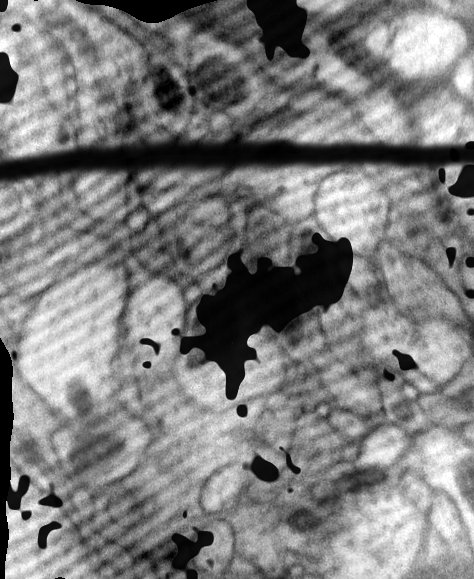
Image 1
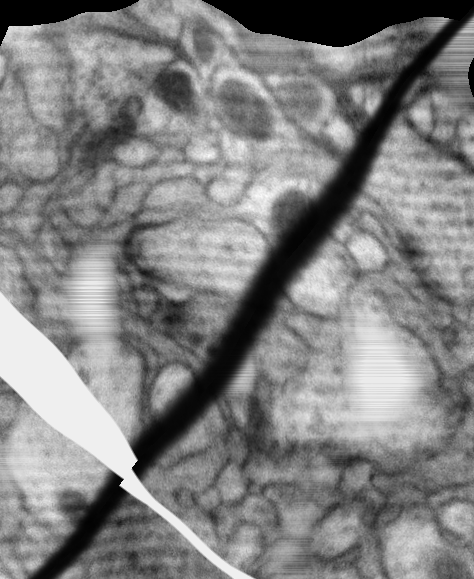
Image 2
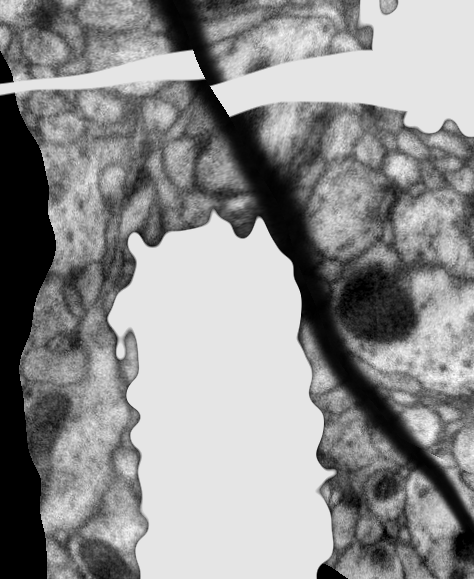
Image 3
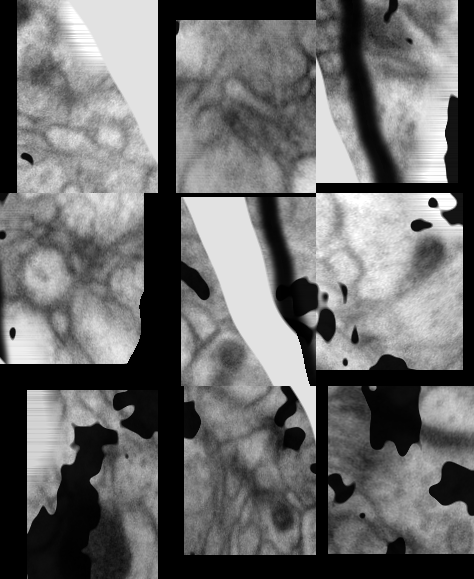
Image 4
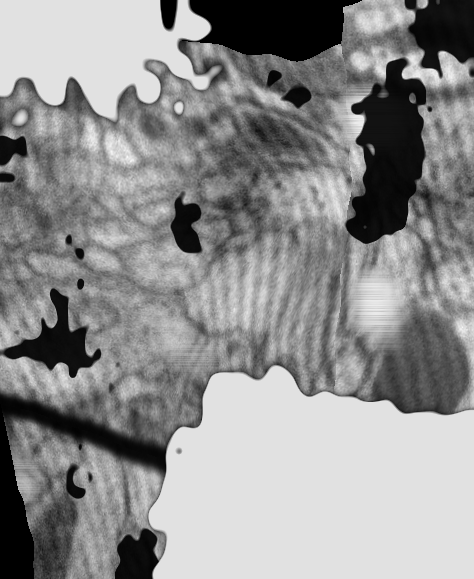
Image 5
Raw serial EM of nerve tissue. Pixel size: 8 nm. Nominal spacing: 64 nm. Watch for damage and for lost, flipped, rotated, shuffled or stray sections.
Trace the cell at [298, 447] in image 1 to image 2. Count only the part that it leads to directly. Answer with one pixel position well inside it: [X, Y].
[261, 511]

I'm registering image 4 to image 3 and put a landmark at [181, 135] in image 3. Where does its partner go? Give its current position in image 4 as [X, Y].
[133, 156]

